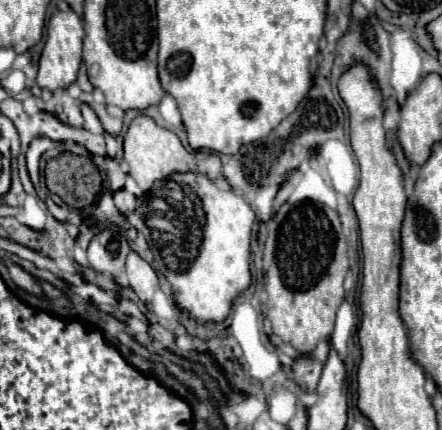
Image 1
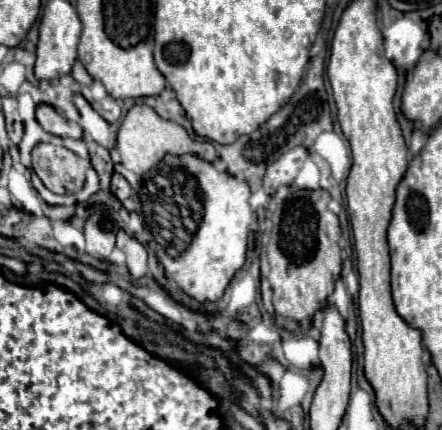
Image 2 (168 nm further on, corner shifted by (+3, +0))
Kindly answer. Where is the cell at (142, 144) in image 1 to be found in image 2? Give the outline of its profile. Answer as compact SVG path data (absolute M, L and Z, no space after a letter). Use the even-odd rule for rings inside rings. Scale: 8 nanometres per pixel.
M146 103L132 105L128 109L120 129L118 129L115 147L110 150L114 170L123 175L133 189L139 190L141 187L138 186L143 181L144 173L148 173L158 161L162 161L162 157L166 153L174 153L174 155L192 153L192 155L198 155L198 157L202 157L202 159L206 159L210 163L216 159L216 149L214 149L212 141L192 139L182 125L162 119Z

